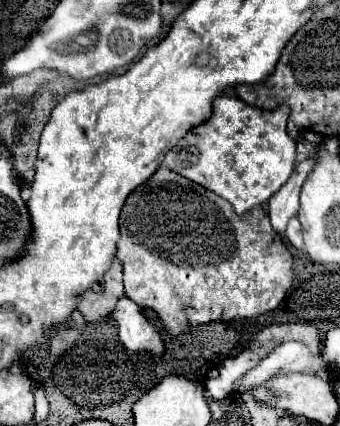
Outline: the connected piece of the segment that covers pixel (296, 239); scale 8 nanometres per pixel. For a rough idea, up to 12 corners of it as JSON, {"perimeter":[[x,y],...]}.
{"perimeter":[[290,218],[286,238],[296,248],[302,248],[302,228],[298,218]]}

